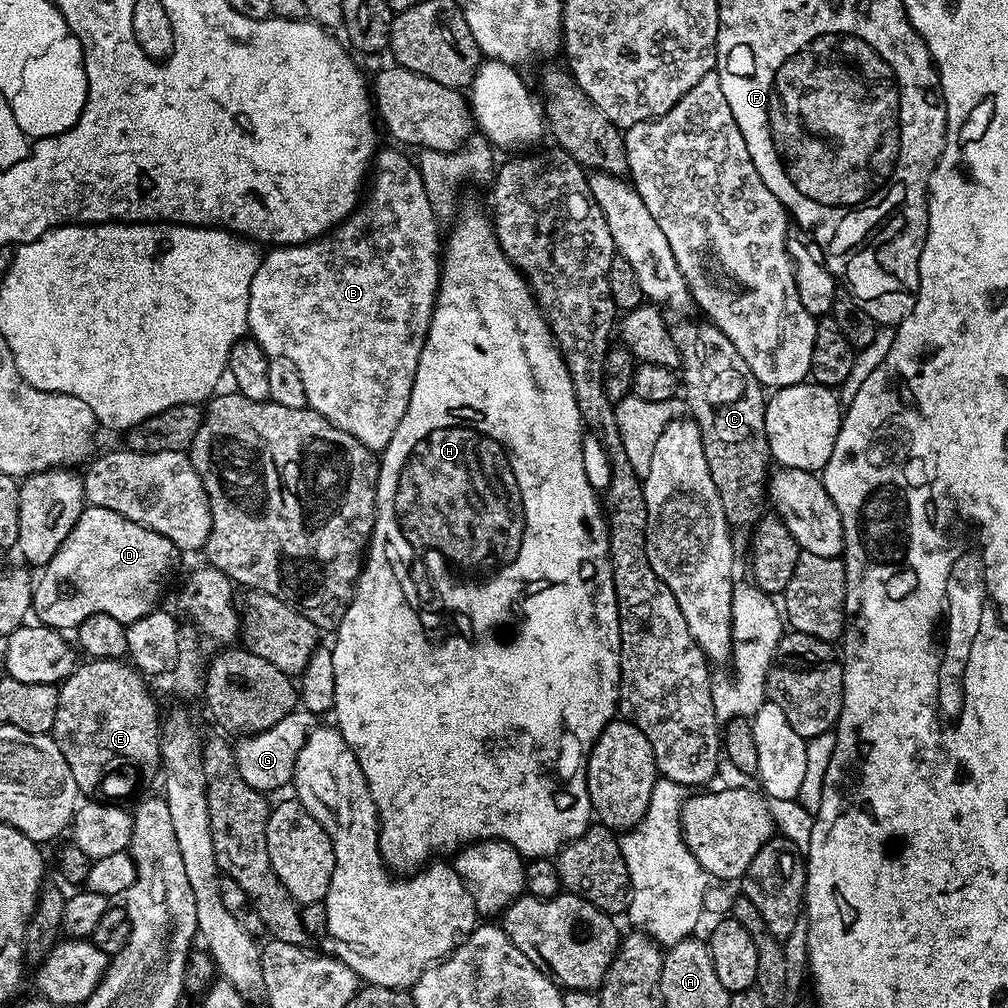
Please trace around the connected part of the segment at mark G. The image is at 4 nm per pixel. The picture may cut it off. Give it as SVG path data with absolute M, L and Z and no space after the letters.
M297 710L286 714L282 722L274 722L274 726L266 730L241 735L237 739L240 741L235 741L234 744L238 774L250 787L257 788L259 792L265 794L271 794L275 788L289 787L292 784L298 750L302 750L306 738L317 724L317 717L311 712Z

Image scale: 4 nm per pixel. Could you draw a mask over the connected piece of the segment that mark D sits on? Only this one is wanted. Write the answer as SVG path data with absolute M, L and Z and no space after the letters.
M85 507L84 513L78 518L78 522L74 526L74 530L70 530L70 534L66 538L66 542L62 542L62 546L54 554L54 558L50 558L48 564L43 565L44 572L35 581L32 589L32 612L35 619L39 623L57 630L75 630L78 625L86 618L90 618L90 614L110 614L110 618L118 618L118 622L124 625L134 623L138 618L142 618L146 614L150 614L159 604L160 595L164 592L164 587L168 584L168 575L176 568L176 559L182 556L181 549L174 546L174 542L170 542L170 538L166 538L162 534L158 534L154 530L150 530L145 524L138 522L130 522L130 518L126 518L122 514L118 514L114 510L106 510L105 508Z

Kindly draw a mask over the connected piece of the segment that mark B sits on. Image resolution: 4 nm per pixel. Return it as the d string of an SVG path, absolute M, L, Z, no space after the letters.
M381 147L374 157L370 169L370 183L366 195L361 199L357 209L347 216L341 224L337 224L331 232L310 240L306 244L290 244L276 246L271 249L269 256L261 259L258 270L250 282L250 298L248 299L248 332L251 339L258 341L268 357L280 357L288 360L296 369L305 390L307 407L322 414L338 430L346 430L362 442L371 452L383 453L385 446L394 438L394 430L398 430L398 422L402 422L402 414L406 414L406 406L410 402L410 390L414 386L414 374L418 370L418 358L422 354L422 346L428 337L432 311L436 305L436 291L440 289L440 266L442 263L442 240L436 237L438 223L430 201L426 198L422 174L417 165L399 147Z

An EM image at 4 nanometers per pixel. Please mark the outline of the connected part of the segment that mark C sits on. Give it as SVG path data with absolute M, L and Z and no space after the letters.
M680 318L669 325L682 365L682 396L702 434L706 466L733 529L751 529L766 512L770 453L766 438L766 389L754 378L742 354L715 324Z

